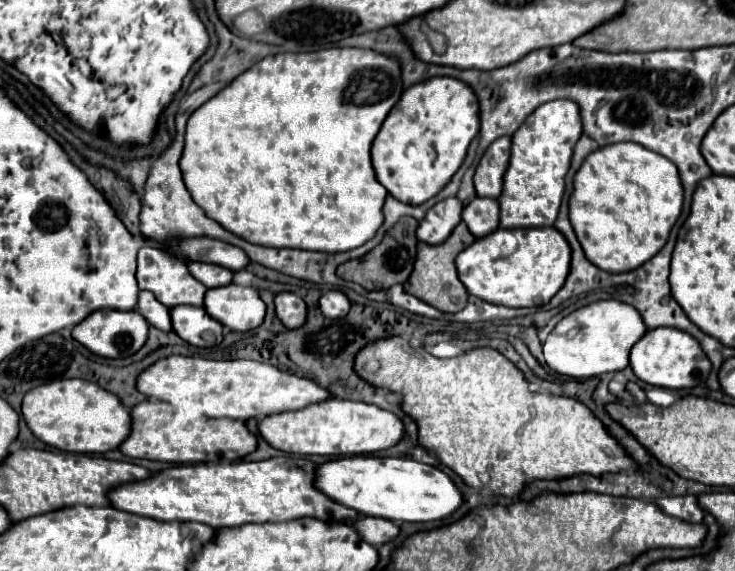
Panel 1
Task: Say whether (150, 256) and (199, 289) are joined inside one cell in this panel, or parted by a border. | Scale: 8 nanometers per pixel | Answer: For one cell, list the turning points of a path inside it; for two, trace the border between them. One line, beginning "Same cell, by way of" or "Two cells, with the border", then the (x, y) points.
Same cell, by way of (167, 270), (180, 285)

